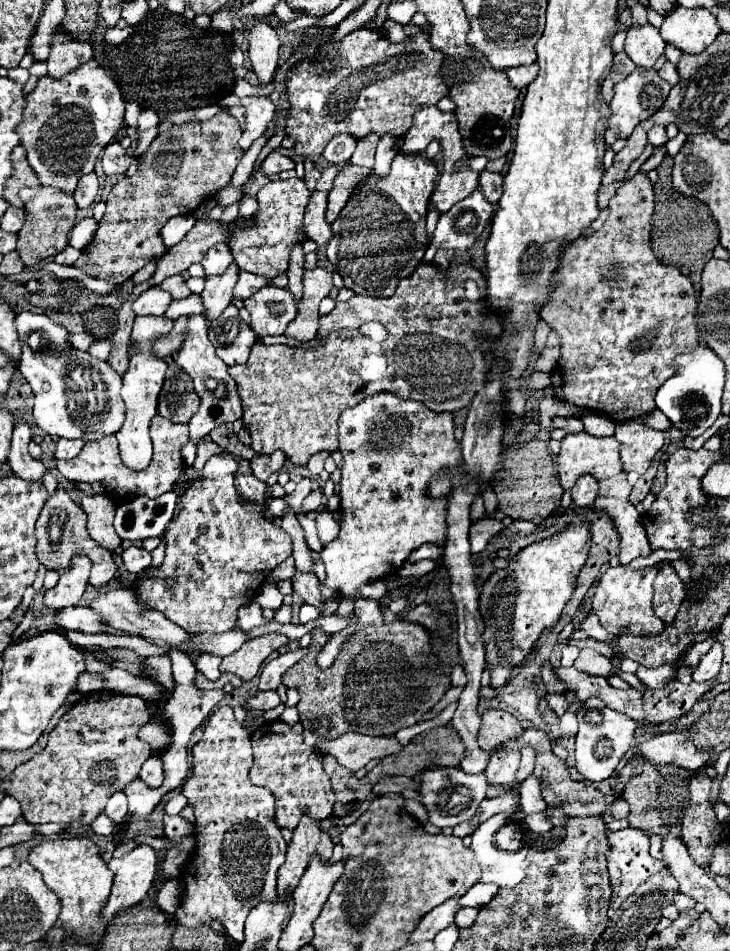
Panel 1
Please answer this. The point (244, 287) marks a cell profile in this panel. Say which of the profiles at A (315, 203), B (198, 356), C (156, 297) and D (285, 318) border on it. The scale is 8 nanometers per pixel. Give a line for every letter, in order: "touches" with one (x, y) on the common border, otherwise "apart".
A: apart
B: apart
C: apart
D: touches (256, 292)

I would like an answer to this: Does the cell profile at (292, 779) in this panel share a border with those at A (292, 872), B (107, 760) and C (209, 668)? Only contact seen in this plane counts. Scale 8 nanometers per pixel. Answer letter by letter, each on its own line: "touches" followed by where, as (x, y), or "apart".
A: touches (301, 818)
B: apart
C: apart

